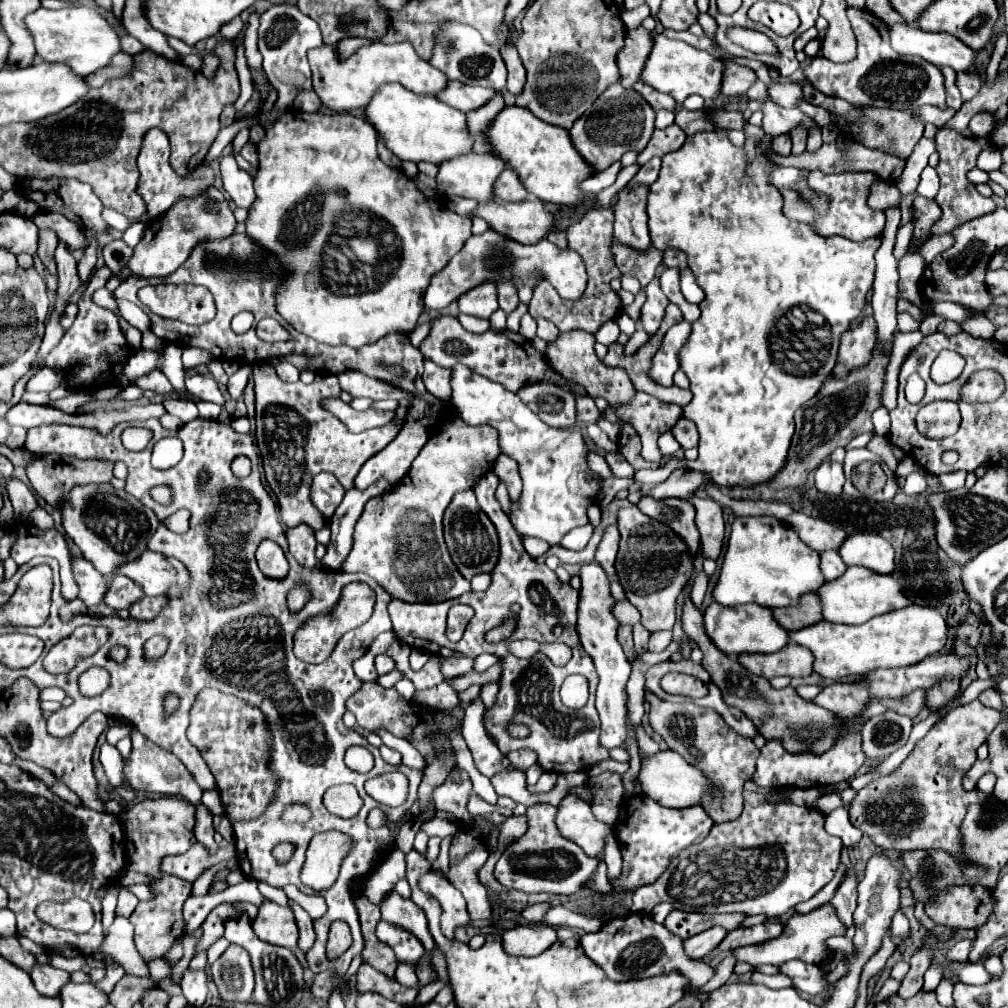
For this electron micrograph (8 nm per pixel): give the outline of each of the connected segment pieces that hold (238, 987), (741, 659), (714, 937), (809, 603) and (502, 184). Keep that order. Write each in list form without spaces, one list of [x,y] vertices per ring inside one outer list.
[[[231,944],[211,966],[213,980],[219,988],[221,998],[235,1000],[235,1002],[251,1002],[255,978],[251,968],[251,958],[247,952]]]
[[[787,642],[779,652],[773,654],[743,654],[737,656],[737,662],[743,664],[751,674],[765,676],[765,678],[775,678],[775,676],[789,676],[789,678],[805,678],[811,676],[811,664],[813,664],[813,654],[795,644]]]
[[[713,926],[711,930],[705,930],[697,936],[691,936],[683,942],[683,948],[687,952],[687,956],[691,956],[691,960],[701,960],[703,956],[707,956],[713,948],[719,946],[719,942],[725,938],[725,928],[719,928],[719,926]]]
[[[813,594],[803,596],[803,600],[799,600],[799,604],[791,606],[791,608],[773,608],[771,612],[773,612],[777,624],[781,624],[785,630],[797,630],[797,628],[809,626],[823,618],[819,598]]]
[[[505,168],[499,180],[495,180],[495,200],[521,202],[525,198],[527,198],[527,190],[519,182],[517,174],[511,168]]]

